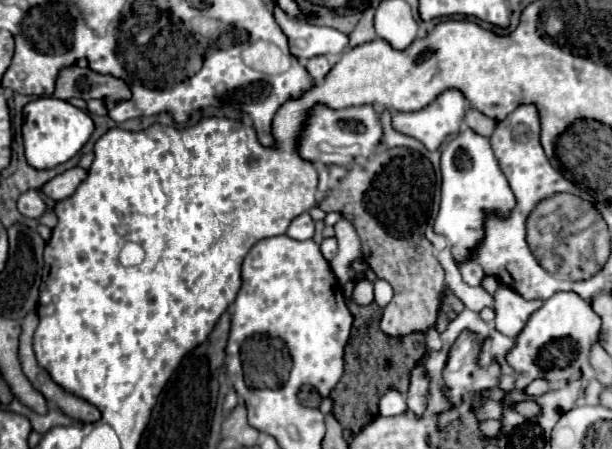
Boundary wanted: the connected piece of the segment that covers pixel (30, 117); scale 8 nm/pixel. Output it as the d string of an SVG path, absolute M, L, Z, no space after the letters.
M39 97L27 103L23 107L23 113L25 113L23 125L25 157L27 163L35 169L53 169L59 163L69 161L73 155L79 153L79 149L87 143L87 139L93 133L93 121L85 111L55 97Z

